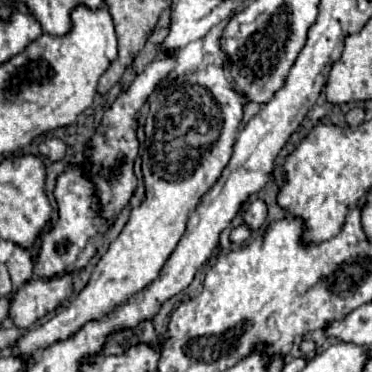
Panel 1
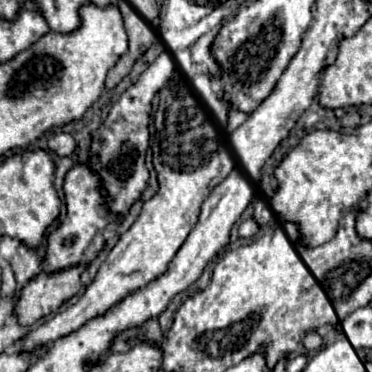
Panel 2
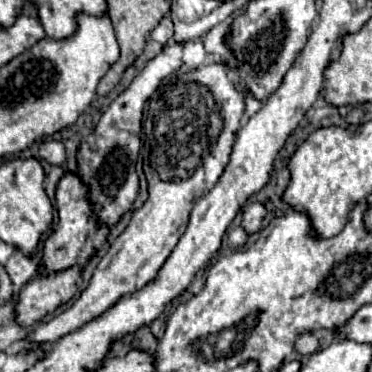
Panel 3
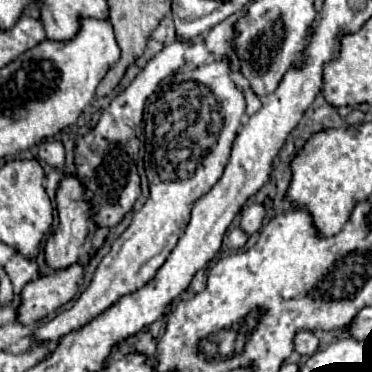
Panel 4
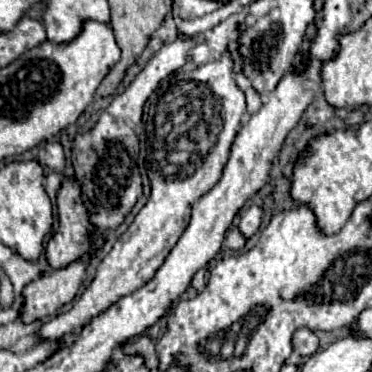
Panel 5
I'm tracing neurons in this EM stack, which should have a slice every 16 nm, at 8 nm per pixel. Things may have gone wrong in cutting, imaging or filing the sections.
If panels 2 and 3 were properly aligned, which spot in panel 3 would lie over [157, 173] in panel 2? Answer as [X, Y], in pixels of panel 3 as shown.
[146, 181]

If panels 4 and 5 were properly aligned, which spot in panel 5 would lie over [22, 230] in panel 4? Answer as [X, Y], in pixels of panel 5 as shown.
[22, 230]

